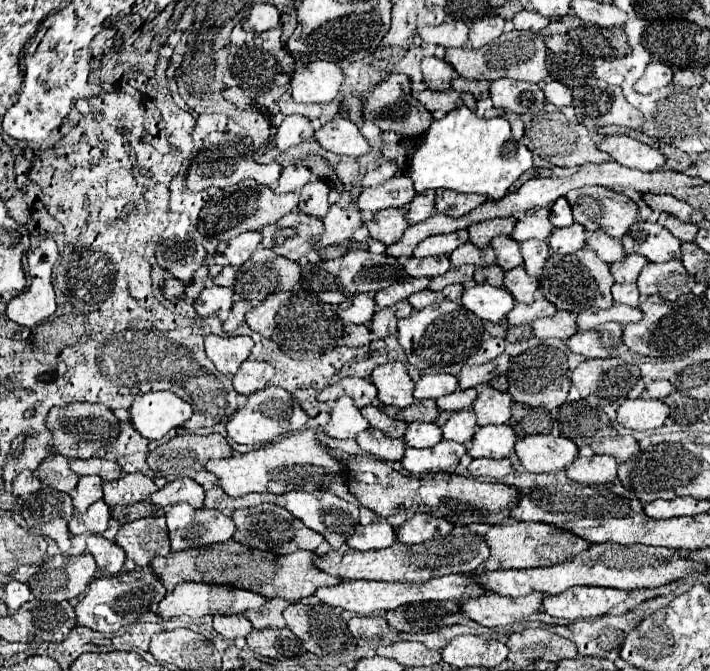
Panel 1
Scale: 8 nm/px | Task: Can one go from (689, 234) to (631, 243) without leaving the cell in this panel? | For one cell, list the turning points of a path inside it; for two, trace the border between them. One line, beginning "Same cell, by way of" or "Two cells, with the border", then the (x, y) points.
Two cells, with the border (657, 223), (660, 224), (660, 226), (667, 228), (678, 240), (680, 240), (681, 243)

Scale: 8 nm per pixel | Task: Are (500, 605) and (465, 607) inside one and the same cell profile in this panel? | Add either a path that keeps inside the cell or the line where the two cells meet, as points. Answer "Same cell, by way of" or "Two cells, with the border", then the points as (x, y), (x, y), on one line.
Same cell, by way of (497, 609)

